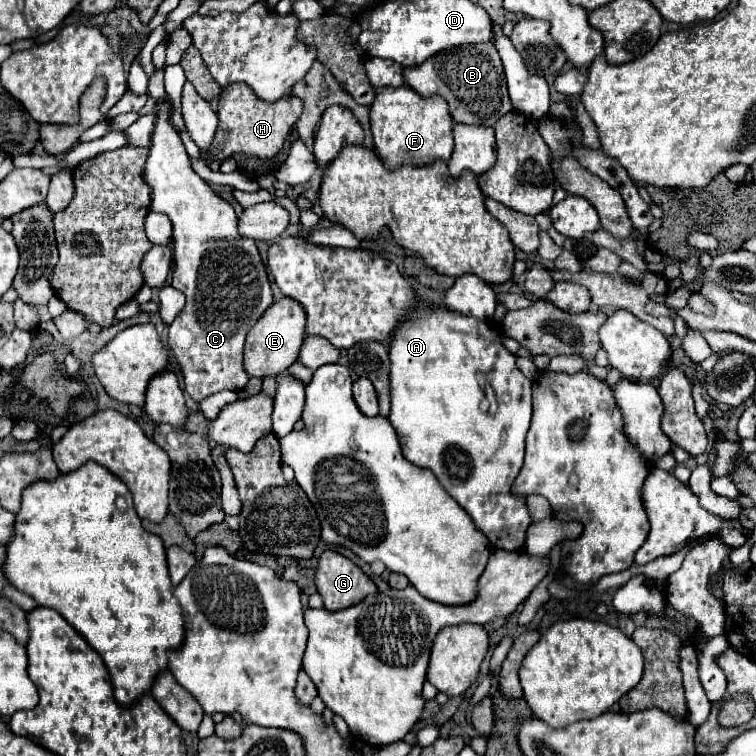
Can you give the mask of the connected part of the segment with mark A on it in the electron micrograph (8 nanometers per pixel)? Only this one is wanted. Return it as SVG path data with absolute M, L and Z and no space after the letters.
M420 303L414 309L414 319L406 319L404 325L398 327L396 337L392 341L390 347L390 391L392 391L392 409L390 409L390 423L398 433L400 439L400 447L404 457L416 465L416 467L424 467L430 469L436 479L440 481L440 485L446 489L446 493L458 501L468 515L472 515L476 527L490 539L490 545L494 549L504 549L504 551L520 551L526 543L526 529L530 527L532 519L528 515L528 507L526 507L526 497L522 495L512 495L512 483L518 477L522 463L524 463L524 449L526 449L526 433L530 427L530 417L532 417L532 381L528 377L524 377L520 373L520 369L516 367L516 357L502 345L502 337L500 337L500 327L492 327L488 321L478 321L472 317L464 317L464 315L456 315L444 309L428 309L424 303Z

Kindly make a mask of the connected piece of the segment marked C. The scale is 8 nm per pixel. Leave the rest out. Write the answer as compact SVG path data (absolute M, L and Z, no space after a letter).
M166 99L158 101L156 111L158 119L144 179L152 187L150 209L168 215L174 225L176 267L172 273L172 287L186 295L184 309L168 327L168 345L182 369L188 395L200 401L224 389L242 391L246 387L250 377L242 367L244 339L272 305L272 291L256 243L238 233L238 215L234 207L216 195L190 167L180 135L168 119L170 103Z

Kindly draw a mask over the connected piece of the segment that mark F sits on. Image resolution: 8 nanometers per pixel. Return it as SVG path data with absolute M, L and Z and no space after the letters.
M384 87L376 91L370 105L370 129L374 137L374 147L384 167L396 171L402 165L432 165L434 161L448 161L454 149L452 139L452 117L448 113L448 103L436 97L420 97L414 89Z

